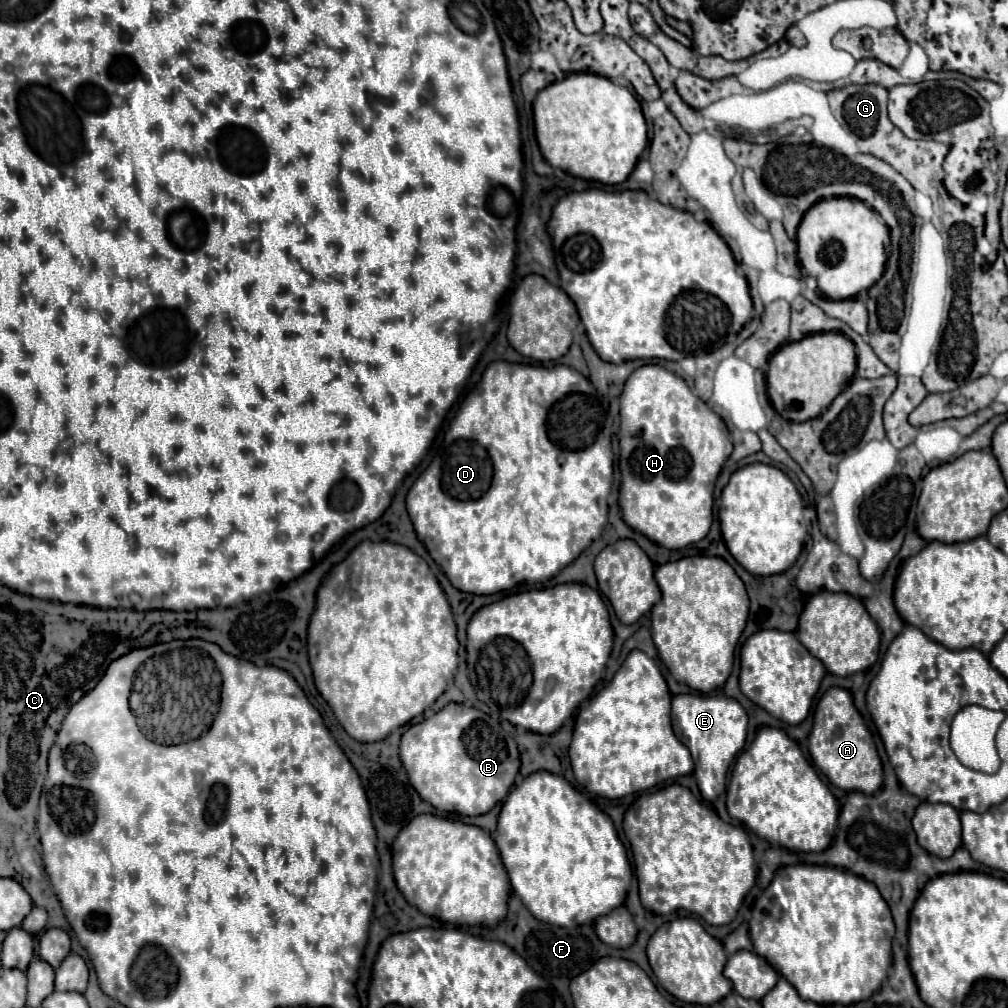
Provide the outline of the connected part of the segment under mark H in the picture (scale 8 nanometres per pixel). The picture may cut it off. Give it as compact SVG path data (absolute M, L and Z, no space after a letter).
M643 365L629 375L621 393L619 449L619 503L625 523L667 549L683 549L689 543L701 541L713 521L713 489L717 475L733 451L723 419L705 401L693 395L681 377L661 365Z

